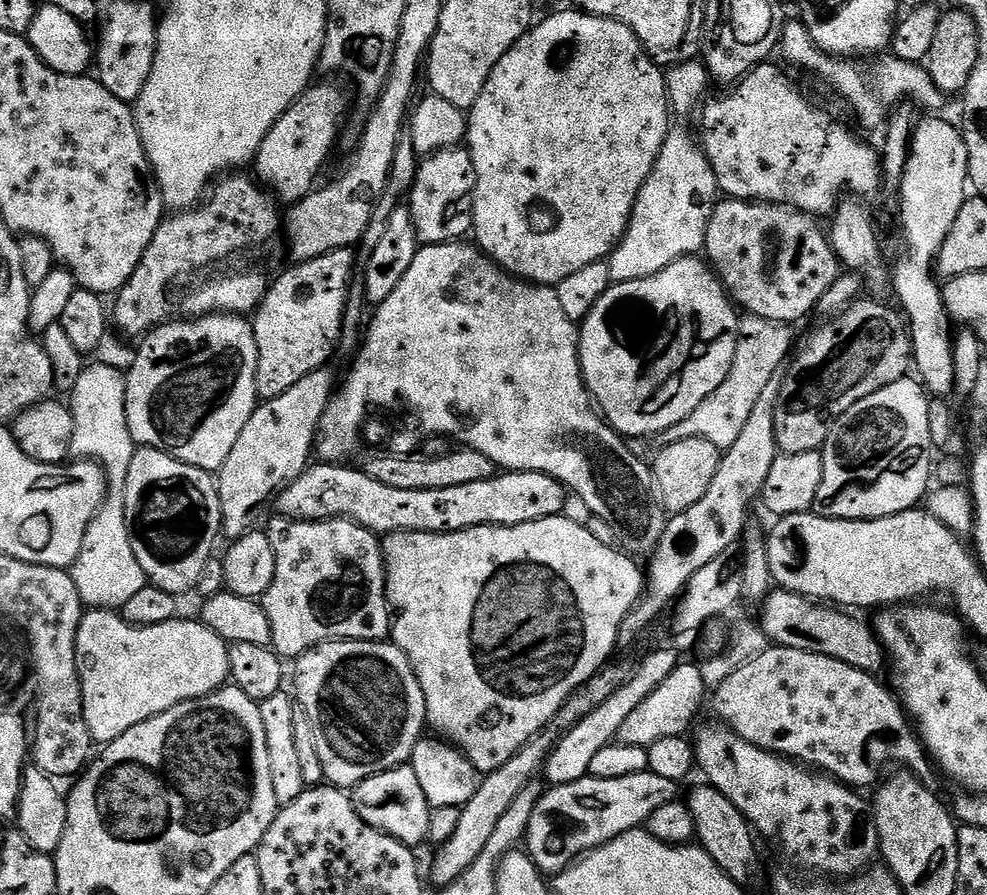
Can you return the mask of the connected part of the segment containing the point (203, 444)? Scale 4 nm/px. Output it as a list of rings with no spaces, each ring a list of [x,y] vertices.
[[[213,314],[183,319],[153,327],[139,341],[134,364],[126,372],[126,422],[137,445],[157,448],[175,460],[216,474],[230,450],[234,450],[234,442],[238,442],[258,403],[258,346],[251,323],[243,315]]]

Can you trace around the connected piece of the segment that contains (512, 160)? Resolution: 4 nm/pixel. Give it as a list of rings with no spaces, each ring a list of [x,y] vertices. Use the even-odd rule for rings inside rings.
[[[579,10],[571,11],[572,12],[556,12],[553,16],[546,17],[541,24],[540,21],[533,23],[525,36],[505,54],[502,58],[502,62],[498,62],[498,66],[494,66],[490,78],[486,78],[486,86],[482,86],[482,94],[478,94],[478,102],[474,102],[474,106],[467,113],[468,135],[466,137],[466,147],[469,154],[472,156],[474,170],[476,171],[476,192],[472,196],[472,232],[474,233],[475,243],[478,245],[480,251],[486,253],[490,259],[493,260],[495,264],[500,265],[504,271],[511,272],[513,276],[521,280],[526,280],[529,284],[543,284],[545,286],[558,285],[562,282],[562,278],[570,278],[570,274],[575,274],[577,270],[582,270],[582,266],[590,266],[590,262],[598,262],[612,255],[613,250],[616,249],[616,245],[619,244],[622,237],[624,237],[624,232],[628,228],[628,220],[632,217],[632,211],[636,205],[638,194],[642,190],[642,186],[646,182],[646,178],[650,174],[650,170],[654,166],[654,162],[666,142],[668,129],[670,127],[670,105],[668,102],[668,82],[665,69],[661,67],[661,65],[654,63],[648,56],[648,51],[642,46],[638,34],[634,34],[634,30],[630,30],[630,26],[626,26],[617,20],[602,18],[601,16],[592,16],[589,12],[581,12]],[[560,40],[576,40],[576,45],[578,45],[576,60],[563,74],[556,72],[556,68],[552,68],[552,63],[550,63],[552,52],[558,50]]]

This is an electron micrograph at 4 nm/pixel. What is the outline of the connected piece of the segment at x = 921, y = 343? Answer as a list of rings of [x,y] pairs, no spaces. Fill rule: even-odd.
[[[924,120],[917,123],[915,132],[912,133],[912,147],[908,154],[904,177],[898,189],[900,195],[900,228],[904,231],[904,244],[908,249],[904,257],[893,267],[890,272],[890,288],[896,291],[896,300],[903,319],[910,325],[912,338],[912,358],[914,368],[918,373],[925,389],[933,397],[944,398],[956,387],[954,382],[954,354],[952,353],[953,329],[950,327],[947,312],[944,311],[944,293],[941,285],[936,285],[937,277],[934,275],[934,265],[939,256],[958,214],[962,210],[966,199],[968,182],[968,155],[963,131],[944,120]]]

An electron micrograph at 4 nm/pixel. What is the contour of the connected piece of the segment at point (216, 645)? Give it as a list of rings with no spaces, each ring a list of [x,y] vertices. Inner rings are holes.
[[[88,610],[80,619],[80,625],[76,631],[76,662],[78,664],[78,678],[82,686],[82,706],[84,707],[84,717],[86,718],[86,726],[90,730],[93,741],[97,745],[103,746],[114,742],[114,738],[122,738],[122,734],[126,734],[126,730],[130,730],[134,726],[138,726],[142,722],[146,722],[150,718],[154,718],[158,714],[162,714],[166,710],[170,710],[174,706],[178,706],[187,700],[197,700],[206,694],[216,692],[219,688],[225,687],[229,683],[230,677],[228,670],[230,668],[230,658],[228,657],[228,644],[218,634],[214,634],[214,630],[210,630],[199,619],[183,620],[177,618],[170,622],[162,622],[158,626],[134,626],[124,621],[123,615],[117,614],[112,610]]]

